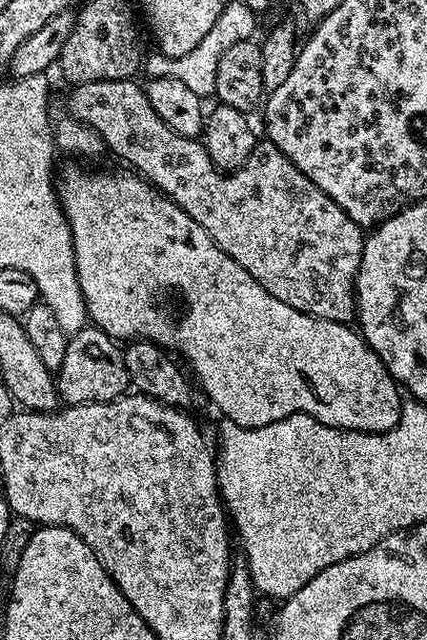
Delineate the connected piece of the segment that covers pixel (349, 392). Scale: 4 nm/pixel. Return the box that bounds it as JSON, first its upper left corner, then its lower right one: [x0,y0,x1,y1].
[78,173,400,432]

